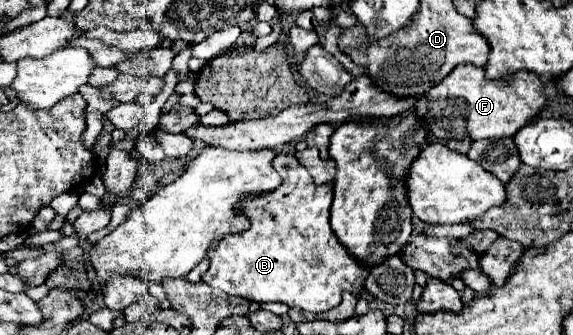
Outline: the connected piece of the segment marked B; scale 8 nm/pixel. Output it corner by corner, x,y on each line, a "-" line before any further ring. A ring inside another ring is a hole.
278,154
272,164
274,170
282,176
282,184
266,194
246,194
242,198
238,210
250,220
250,228
220,242
220,256
210,258
210,268
202,274
202,282
250,302
284,302
290,308
300,308
312,314
326,312
338,306
344,290
358,294
364,288
364,280
370,270
362,268
362,264
348,256
346,248
338,244
330,228
332,186
316,186
306,168
302,168
290,154

